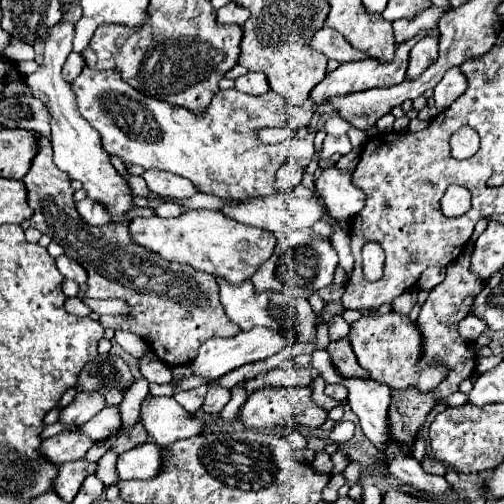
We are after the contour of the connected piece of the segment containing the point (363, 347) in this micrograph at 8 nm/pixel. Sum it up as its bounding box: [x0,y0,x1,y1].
[348,311,450,393]

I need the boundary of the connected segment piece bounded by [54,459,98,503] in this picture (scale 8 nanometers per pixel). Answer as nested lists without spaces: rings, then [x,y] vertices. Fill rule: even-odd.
[[[76,459],[70,463],[62,463],[58,469],[58,477],[54,479],[54,491],[66,501],[72,503],[72,499],[76,497],[82,481],[96,473],[98,463],[90,463],[86,459]]]

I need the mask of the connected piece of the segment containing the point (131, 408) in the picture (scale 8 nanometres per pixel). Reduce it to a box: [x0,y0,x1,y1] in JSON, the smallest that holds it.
[120,379,148,429]

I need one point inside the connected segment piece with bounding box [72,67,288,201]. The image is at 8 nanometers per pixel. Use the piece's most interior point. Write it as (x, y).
(220, 152)

